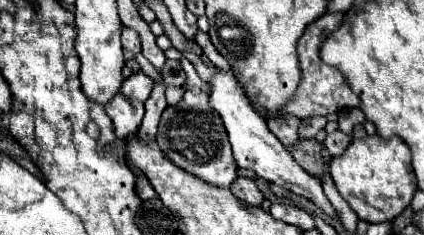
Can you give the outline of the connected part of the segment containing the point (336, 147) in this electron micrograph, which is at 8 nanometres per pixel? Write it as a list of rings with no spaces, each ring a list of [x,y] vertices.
[[[342,130],[330,132],[330,134],[326,136],[326,140],[324,140],[326,150],[328,150],[330,154],[334,154],[334,156],[342,154],[342,152],[346,150],[346,146],[348,146],[348,144],[350,144],[350,136],[348,136],[348,134],[344,134]]]

